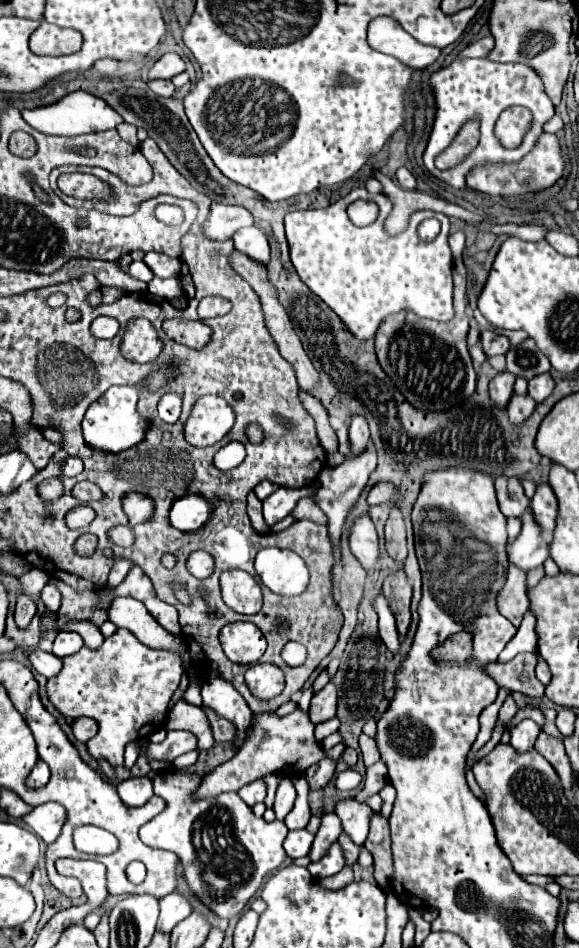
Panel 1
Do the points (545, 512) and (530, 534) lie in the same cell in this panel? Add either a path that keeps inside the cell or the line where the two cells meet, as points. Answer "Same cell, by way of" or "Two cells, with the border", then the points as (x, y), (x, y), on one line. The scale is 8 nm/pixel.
Two cells, with the border (529, 507), (532, 508), (532, 510), (534, 511), (537, 523), (540, 524), (540, 526), (543, 528), (543, 531), (545, 532), (545, 537), (550, 538)

